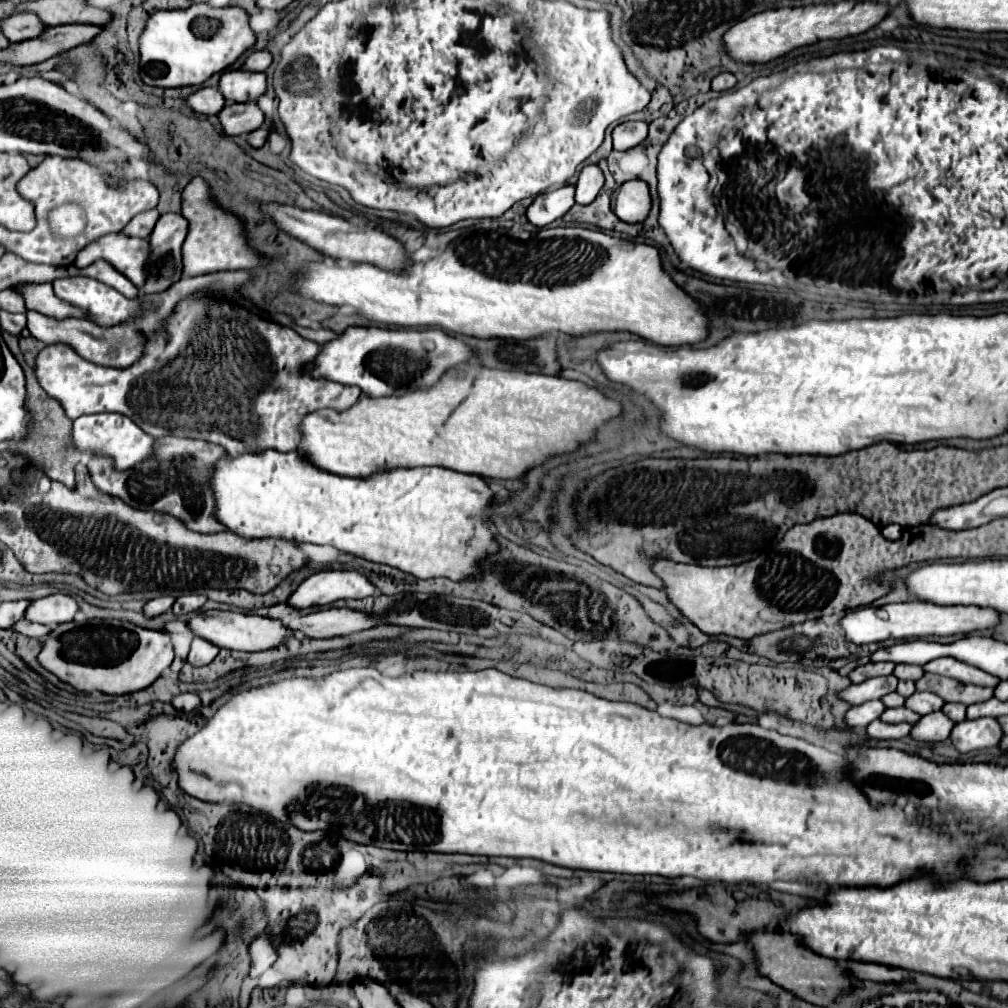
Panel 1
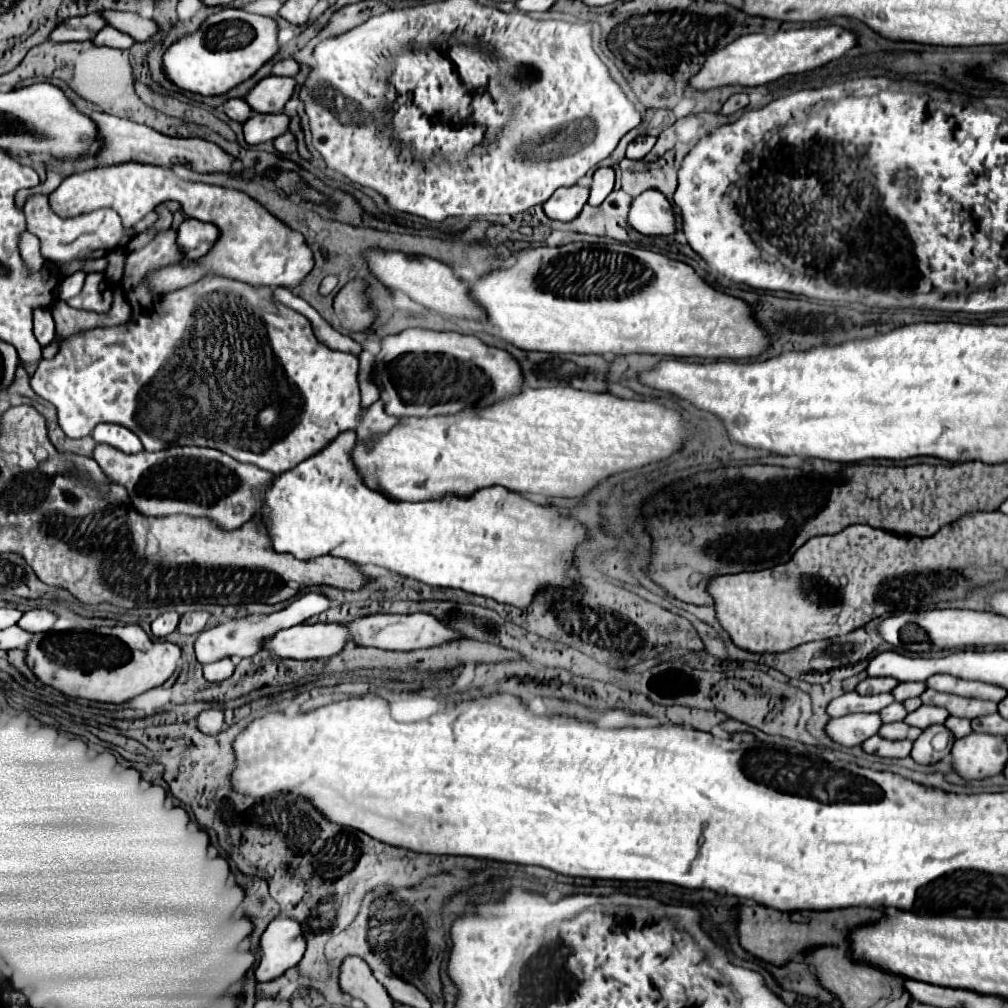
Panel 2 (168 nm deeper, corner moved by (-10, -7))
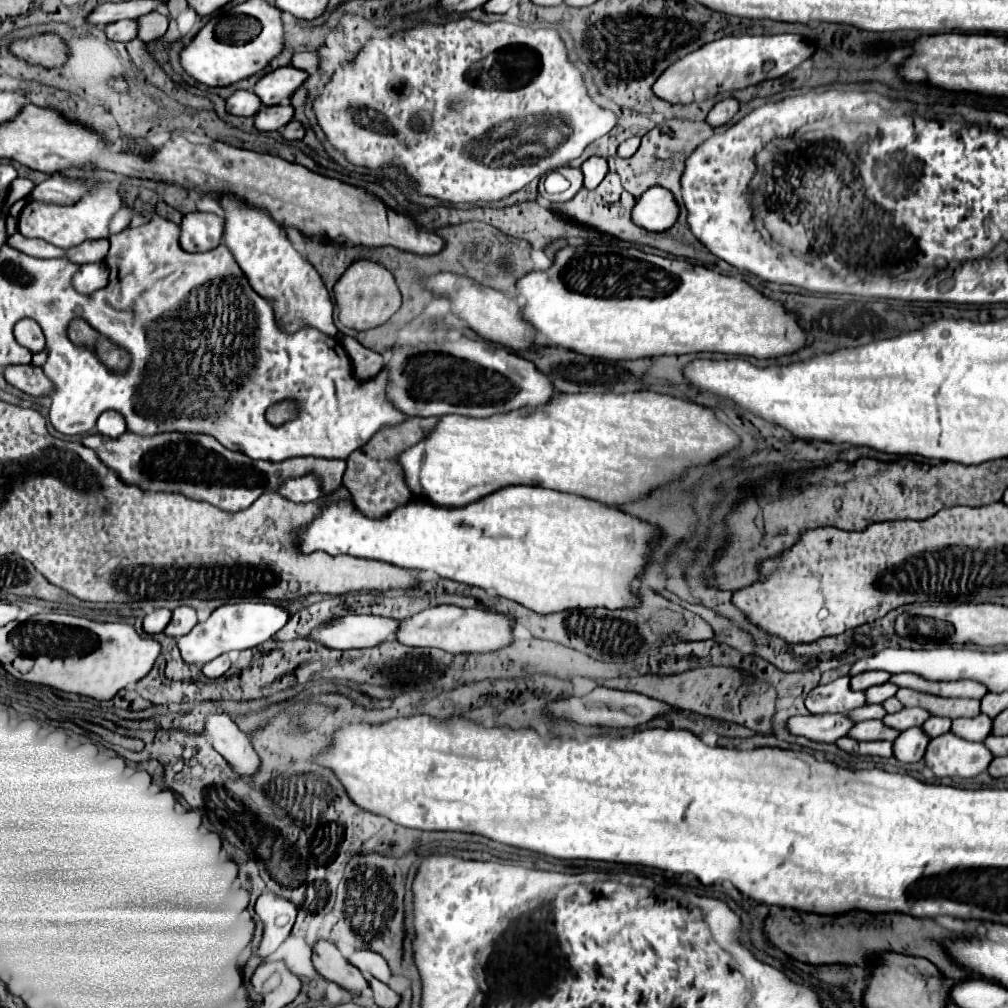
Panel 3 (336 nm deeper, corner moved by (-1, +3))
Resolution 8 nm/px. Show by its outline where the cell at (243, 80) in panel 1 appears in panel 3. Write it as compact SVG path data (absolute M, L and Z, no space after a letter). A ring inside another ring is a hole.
M279 67L265 77L261 77L253 89L253 93L263 101L263 105L279 105L289 99L307 79L309 75L295 67Z

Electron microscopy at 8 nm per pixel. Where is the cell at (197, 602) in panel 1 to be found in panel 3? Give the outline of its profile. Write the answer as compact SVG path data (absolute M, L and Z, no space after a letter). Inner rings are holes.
M177 607L173 611L173 617L169 621L169 625L165 627L165 635L167 637L173 637L173 639L179 639L183 635L187 635L193 627L197 625L197 615L195 615L195 609L193 607Z

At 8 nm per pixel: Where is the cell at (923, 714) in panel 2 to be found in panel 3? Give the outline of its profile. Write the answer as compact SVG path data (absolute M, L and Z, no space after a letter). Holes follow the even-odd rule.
M909 707L909 709L901 709L899 713L885 715L883 721L885 721L885 725L889 725L891 729L905 731L905 729L911 729L911 727L921 727L927 717L929 717L929 713L927 713L925 709Z

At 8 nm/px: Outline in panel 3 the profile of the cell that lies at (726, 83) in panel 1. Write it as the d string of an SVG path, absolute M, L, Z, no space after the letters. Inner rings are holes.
M723 99L709 111L707 121L709 121L709 125L713 125L713 129L721 127L721 125L729 123L737 111L739 111L739 103L735 99Z

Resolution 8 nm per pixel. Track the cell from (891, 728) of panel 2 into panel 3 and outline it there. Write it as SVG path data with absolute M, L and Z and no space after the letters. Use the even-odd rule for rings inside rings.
M863 721L855 723L853 729L849 729L847 737L853 737L855 741L895 741L899 731L889 729L883 725L883 721Z

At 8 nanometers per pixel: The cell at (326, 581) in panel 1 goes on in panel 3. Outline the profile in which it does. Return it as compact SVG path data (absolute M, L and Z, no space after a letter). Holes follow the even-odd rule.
M241 601L233 605L221 605L211 613L211 617L203 623L197 623L193 631L181 639L177 639L177 647L181 651L181 657L189 665L205 665L211 659L219 657L221 653L227 651L243 651L261 645L263 641L271 639L285 623L287 623L287 613L277 607L275 603L251 603L251 601Z

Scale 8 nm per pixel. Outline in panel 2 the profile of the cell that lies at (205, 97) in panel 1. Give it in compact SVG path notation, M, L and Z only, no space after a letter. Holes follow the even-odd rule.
M228 99L228 101L222 105L222 109L224 109L224 113L226 113L230 119L234 119L234 121L238 121L238 123L244 123L244 121L250 117L250 113L252 113L244 99Z

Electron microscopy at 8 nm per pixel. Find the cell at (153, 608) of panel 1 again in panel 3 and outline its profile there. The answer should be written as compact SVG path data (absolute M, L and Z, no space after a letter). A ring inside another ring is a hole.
M155 609L153 613L149 613L145 619L143 619L143 631L147 635L155 635L155 633L161 633L167 623L171 619L171 611L169 609Z

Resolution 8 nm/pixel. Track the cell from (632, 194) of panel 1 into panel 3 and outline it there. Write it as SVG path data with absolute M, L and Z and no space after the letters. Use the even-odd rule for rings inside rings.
M647 189L633 209L633 221L647 231L667 231L679 217L679 205L667 189Z

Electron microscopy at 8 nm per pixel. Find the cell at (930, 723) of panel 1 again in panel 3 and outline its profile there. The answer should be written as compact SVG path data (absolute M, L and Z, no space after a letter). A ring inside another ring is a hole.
M919 727L903 731L893 741L893 757L901 763L915 763L925 755L927 743L929 743L929 737Z

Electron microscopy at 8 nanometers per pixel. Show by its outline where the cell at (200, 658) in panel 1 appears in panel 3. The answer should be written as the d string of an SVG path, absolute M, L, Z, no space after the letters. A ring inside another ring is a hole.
M219 655L217 659L213 659L213 661L209 661L209 663L203 665L203 673L205 673L207 677L215 679L215 677L221 677L229 667L231 667L229 657L227 657L227 655Z

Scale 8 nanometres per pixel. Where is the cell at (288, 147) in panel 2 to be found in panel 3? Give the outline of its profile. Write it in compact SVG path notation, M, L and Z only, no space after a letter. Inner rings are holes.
M289 121L289 125L283 129L283 133L281 133L287 141L293 141L293 139L303 139L305 137L305 127L303 127L303 123L295 123L295 121Z

